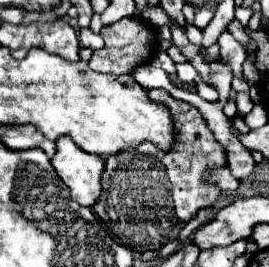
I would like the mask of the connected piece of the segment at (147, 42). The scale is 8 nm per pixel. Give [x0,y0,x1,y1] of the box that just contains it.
[88,18,156,74]

